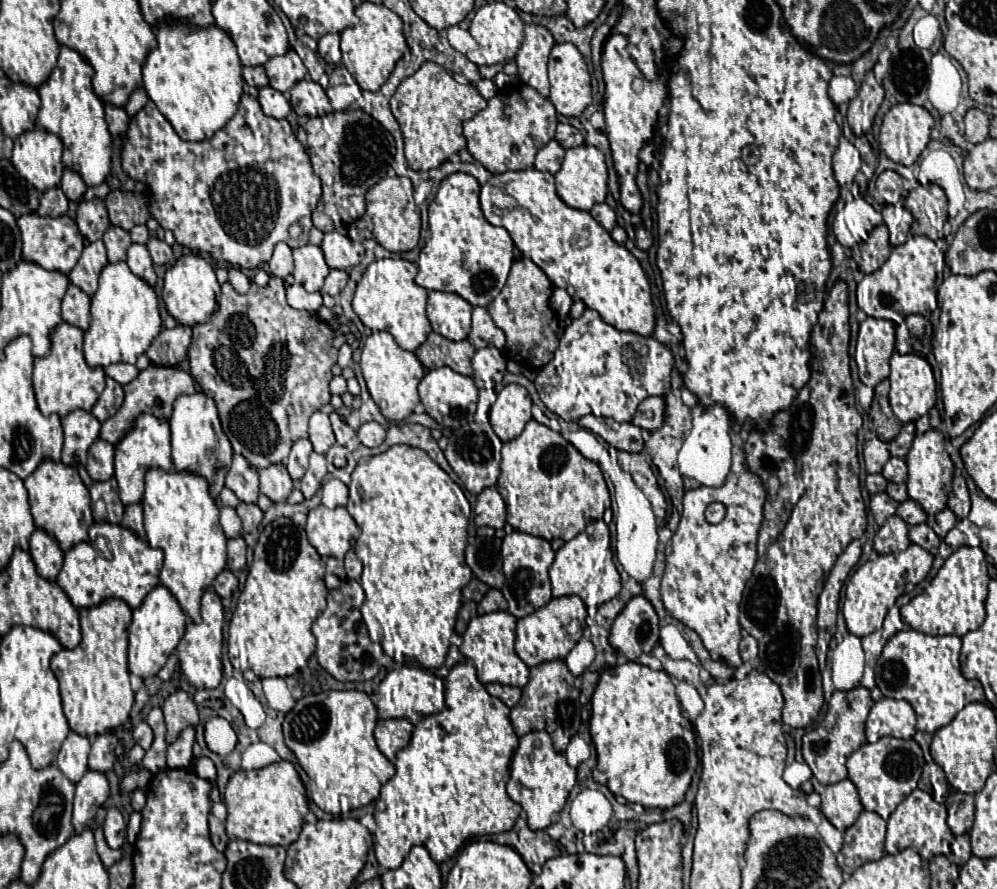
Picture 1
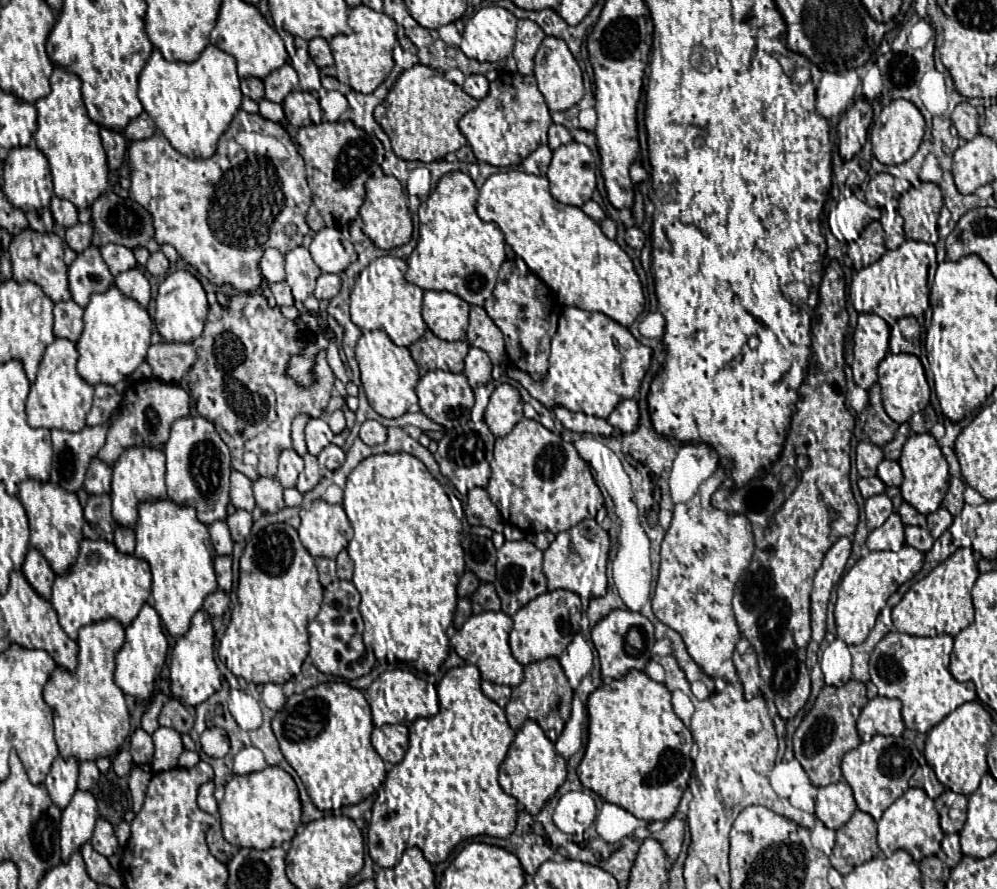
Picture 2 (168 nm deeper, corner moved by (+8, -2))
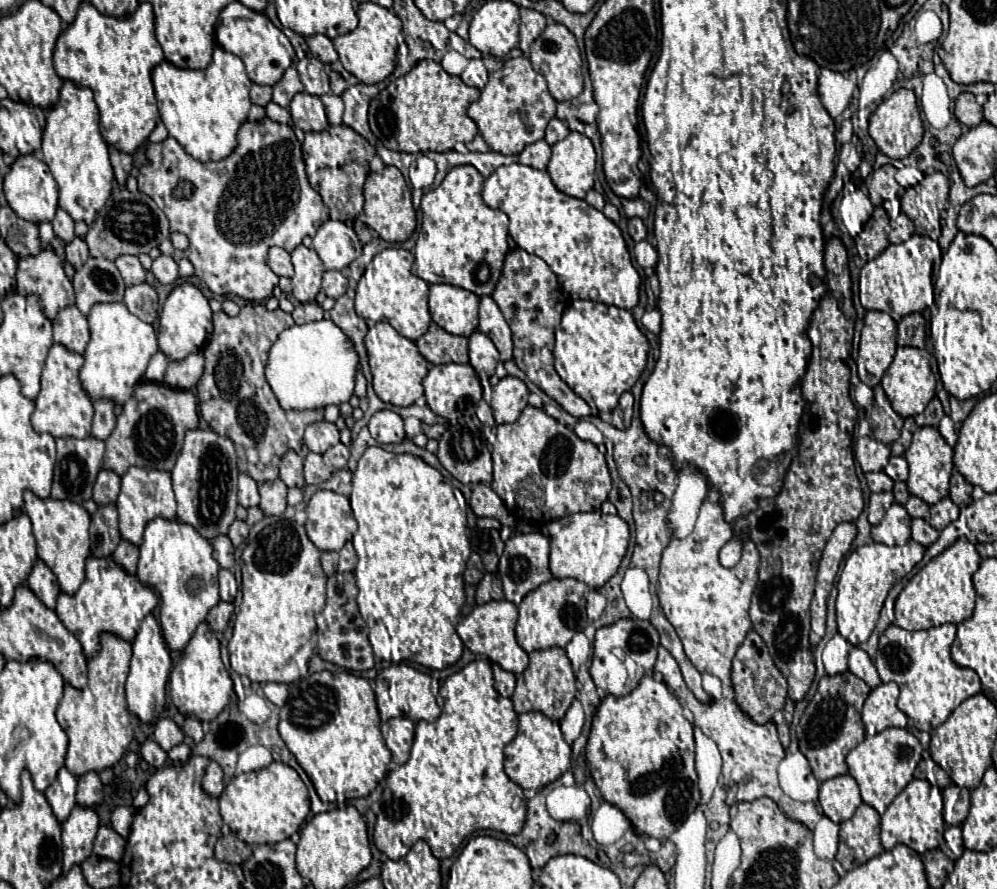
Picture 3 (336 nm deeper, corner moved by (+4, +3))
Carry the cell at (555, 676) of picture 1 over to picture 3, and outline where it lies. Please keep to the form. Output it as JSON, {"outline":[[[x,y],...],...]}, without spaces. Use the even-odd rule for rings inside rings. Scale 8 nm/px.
{"outline":[[[563,648],[537,650],[537,652],[529,654],[529,660],[531,662],[529,662],[527,670],[517,676],[517,688],[515,688],[515,694],[511,696],[511,700],[515,704],[515,712],[525,714],[525,712],[537,710],[537,712],[543,712],[547,718],[561,722],[577,694],[575,674],[571,670],[571,662],[569,662],[565,650]]]}

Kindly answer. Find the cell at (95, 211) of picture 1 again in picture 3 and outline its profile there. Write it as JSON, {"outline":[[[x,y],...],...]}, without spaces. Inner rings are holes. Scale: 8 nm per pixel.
{"outline":[[[75,236],[67,246],[65,246],[65,258],[73,264],[73,268],[81,268],[87,258],[89,258],[89,248],[87,248],[87,242],[79,236]]]}

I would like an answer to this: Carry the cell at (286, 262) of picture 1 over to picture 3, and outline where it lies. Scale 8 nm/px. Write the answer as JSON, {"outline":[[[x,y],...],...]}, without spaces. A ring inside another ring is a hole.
{"outline":[[[271,246],[267,254],[267,264],[277,276],[293,276],[293,264],[289,252],[281,250],[279,246]]]}

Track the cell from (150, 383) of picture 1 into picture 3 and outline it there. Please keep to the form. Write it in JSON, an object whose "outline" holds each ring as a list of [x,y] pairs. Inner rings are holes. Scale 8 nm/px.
{"outline":[[[141,382],[129,402],[125,402],[115,430],[105,440],[103,464],[119,476],[125,474],[129,466],[171,470],[181,450],[185,430],[197,428],[197,420],[197,398],[191,390],[171,388],[163,382]]]}

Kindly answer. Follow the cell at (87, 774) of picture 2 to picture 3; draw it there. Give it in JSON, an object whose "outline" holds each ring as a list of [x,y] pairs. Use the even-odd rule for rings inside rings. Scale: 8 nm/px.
{"outline":[[[85,772],[79,776],[79,786],[77,786],[77,804],[83,806],[95,806],[103,800],[103,784],[99,780],[97,772]]]}

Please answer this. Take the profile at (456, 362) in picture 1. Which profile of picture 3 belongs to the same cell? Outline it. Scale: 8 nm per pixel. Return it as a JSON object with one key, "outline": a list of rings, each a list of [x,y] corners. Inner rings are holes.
{"outline":[[[435,322],[429,326],[429,330],[415,340],[421,356],[429,360],[431,364],[467,364],[467,338],[465,336],[453,336],[445,332]]]}

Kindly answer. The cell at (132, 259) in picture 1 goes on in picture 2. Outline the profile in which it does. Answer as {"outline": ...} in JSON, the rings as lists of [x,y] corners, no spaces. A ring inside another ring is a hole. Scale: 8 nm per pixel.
{"outline":[[[129,269],[121,275],[117,275],[115,279],[115,285],[117,289],[127,297],[127,299],[133,299],[137,301],[141,307],[147,309],[149,305],[149,281],[143,277],[143,273],[139,273],[137,269]]]}

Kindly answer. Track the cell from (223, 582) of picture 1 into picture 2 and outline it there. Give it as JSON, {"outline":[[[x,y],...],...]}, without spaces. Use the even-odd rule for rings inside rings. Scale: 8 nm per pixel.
{"outline":[[[215,591],[213,595],[209,595],[203,603],[203,609],[211,615],[211,617],[221,617],[229,607],[229,595],[223,591]]]}

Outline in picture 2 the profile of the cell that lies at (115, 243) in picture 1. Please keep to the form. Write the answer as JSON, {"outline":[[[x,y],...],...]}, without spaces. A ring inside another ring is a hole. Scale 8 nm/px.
{"outline":[[[105,245],[101,247],[101,255],[103,255],[103,261],[109,265],[111,273],[117,277],[121,271],[129,271],[133,267],[137,267],[137,261],[133,257],[133,251],[127,249],[127,247],[121,247],[121,245]]]}

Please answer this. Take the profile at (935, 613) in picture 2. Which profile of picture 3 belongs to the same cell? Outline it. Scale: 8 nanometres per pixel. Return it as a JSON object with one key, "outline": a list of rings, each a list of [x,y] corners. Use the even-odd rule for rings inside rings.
{"outline":[[[959,538],[949,550],[925,564],[895,600],[895,624],[903,630],[925,630],[941,624],[961,624],[971,618],[975,608],[973,574],[979,570],[981,558],[967,538]]]}

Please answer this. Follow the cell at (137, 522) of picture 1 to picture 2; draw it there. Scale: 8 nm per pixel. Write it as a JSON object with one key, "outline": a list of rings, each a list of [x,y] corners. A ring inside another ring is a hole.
{"outline":[[[117,525],[115,527],[115,547],[117,547],[117,551],[121,551],[125,555],[131,555],[135,551],[135,533],[133,533],[133,529]]]}

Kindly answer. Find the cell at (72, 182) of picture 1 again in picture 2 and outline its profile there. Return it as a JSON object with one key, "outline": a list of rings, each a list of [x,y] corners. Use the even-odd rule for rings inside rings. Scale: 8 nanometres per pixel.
{"outline":[[[53,197],[49,209],[51,209],[51,213],[53,213],[55,223],[63,225],[65,229],[77,225],[77,209],[75,209],[75,205],[73,205],[71,201],[67,201],[67,199],[59,199],[59,197]]]}

